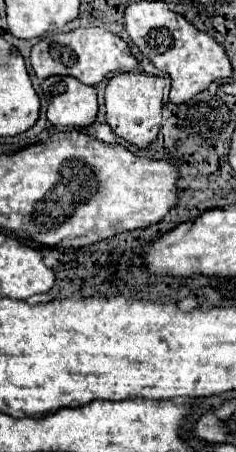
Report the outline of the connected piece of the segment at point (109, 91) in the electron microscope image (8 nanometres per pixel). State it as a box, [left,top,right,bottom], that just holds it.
[105,74,165,150]

